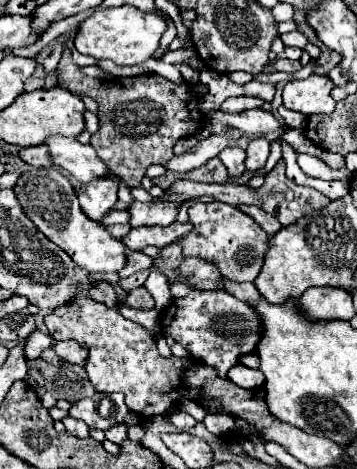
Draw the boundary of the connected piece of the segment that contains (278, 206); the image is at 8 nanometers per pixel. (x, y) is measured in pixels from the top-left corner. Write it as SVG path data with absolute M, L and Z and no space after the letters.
M276 165L268 175L266 175L266 181L262 187L258 189L252 189L248 185L236 185L236 183L224 183L224 185L216 185L216 183L196 183L196 181L188 181L188 179L180 179L176 181L172 187L170 187L172 195L168 197L168 201L184 201L184 199L190 199L190 197L202 197L202 195L208 195L208 197L214 197L218 201L228 201L228 203L236 203L236 205L242 205L242 203L250 203L250 205L256 205L256 207L262 207L264 211L268 211L270 215L274 215L282 225L292 225L296 223L300 217L312 213L312 211L320 211L324 209L330 199L318 191L312 191L310 187L300 187L296 185L294 181L290 181L286 177L286 165Z

